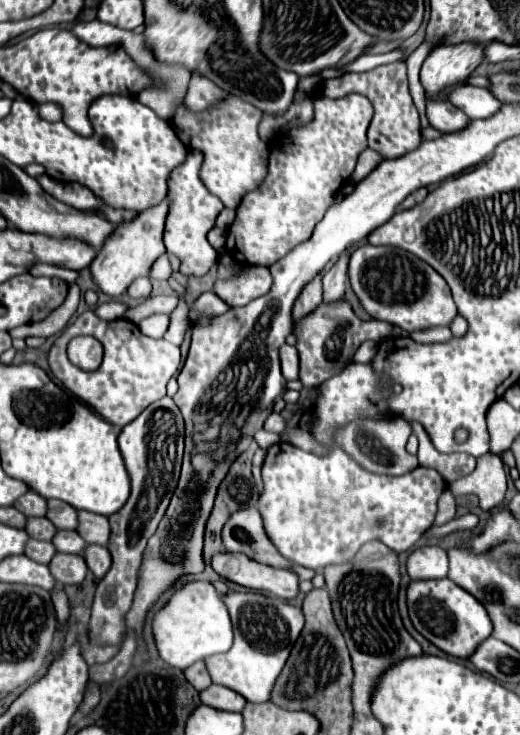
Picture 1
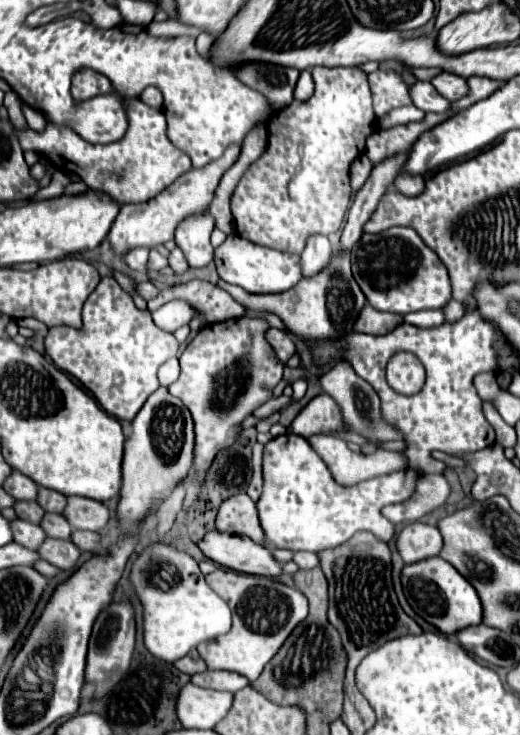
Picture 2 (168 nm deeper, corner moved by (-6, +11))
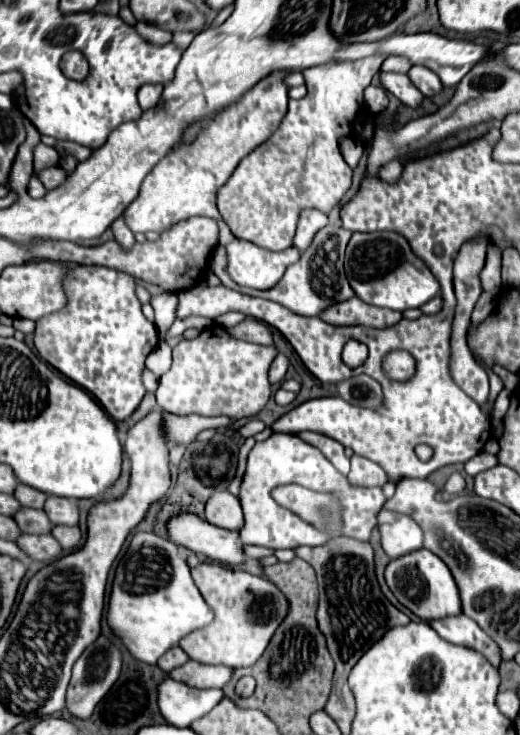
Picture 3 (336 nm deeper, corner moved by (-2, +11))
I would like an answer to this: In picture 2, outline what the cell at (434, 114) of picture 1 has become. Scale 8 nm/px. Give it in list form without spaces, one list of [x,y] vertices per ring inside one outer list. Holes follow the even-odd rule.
[[[416,82],[410,88],[410,96],[412,96],[414,106],[424,112],[444,114],[444,112],[452,110],[452,102],[446,100],[442,94],[438,94],[430,82]]]

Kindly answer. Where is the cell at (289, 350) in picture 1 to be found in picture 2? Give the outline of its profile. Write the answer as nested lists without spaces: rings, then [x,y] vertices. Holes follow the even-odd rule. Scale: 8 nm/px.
[[[270,328],[268,334],[266,334],[266,338],[272,344],[272,348],[276,350],[278,358],[282,360],[282,364],[286,364],[290,360],[290,356],[296,352],[296,344],[294,344],[294,340],[292,340],[292,336],[288,332]]]

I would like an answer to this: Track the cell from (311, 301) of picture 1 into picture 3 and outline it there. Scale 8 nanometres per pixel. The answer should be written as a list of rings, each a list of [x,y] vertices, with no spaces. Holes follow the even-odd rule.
[[[308,208],[306,212],[302,212],[302,216],[298,218],[298,228],[296,228],[296,236],[294,236],[294,246],[296,246],[300,252],[304,252],[304,250],[310,246],[314,234],[316,234],[320,228],[324,228],[326,224],[328,224],[328,216],[326,216],[324,212],[318,212],[316,208]]]

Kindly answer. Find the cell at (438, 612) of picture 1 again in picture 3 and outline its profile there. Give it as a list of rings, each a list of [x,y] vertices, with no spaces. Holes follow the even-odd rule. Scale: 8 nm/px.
[[[426,548],[400,556],[398,560],[390,560],[384,570],[384,578],[390,592],[398,598],[398,602],[412,610],[416,616],[420,616],[422,620],[460,614],[460,596],[448,566]]]

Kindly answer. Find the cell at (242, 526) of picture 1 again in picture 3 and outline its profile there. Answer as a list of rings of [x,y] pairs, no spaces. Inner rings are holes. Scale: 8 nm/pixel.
[[[216,492],[214,496],[210,496],[204,508],[204,518],[210,524],[226,530],[238,530],[244,524],[242,506],[238,498],[232,496],[230,492]]]

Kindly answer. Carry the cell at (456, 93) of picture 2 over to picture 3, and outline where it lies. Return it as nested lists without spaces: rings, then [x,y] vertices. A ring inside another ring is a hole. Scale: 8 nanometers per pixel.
[[[412,66],[408,70],[408,78],[414,82],[414,86],[424,94],[424,96],[434,96],[436,92],[442,90],[442,82],[438,80],[438,76],[434,72],[430,72],[430,68],[422,68],[422,66]]]

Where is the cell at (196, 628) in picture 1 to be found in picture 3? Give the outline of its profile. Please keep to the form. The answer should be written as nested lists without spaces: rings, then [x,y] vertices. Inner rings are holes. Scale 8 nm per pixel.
[[[136,532],[116,566],[106,618],[110,630],[126,650],[140,662],[156,664],[182,636],[204,628],[212,618],[214,614],[194,586],[190,568],[178,554],[178,546],[152,532]]]

